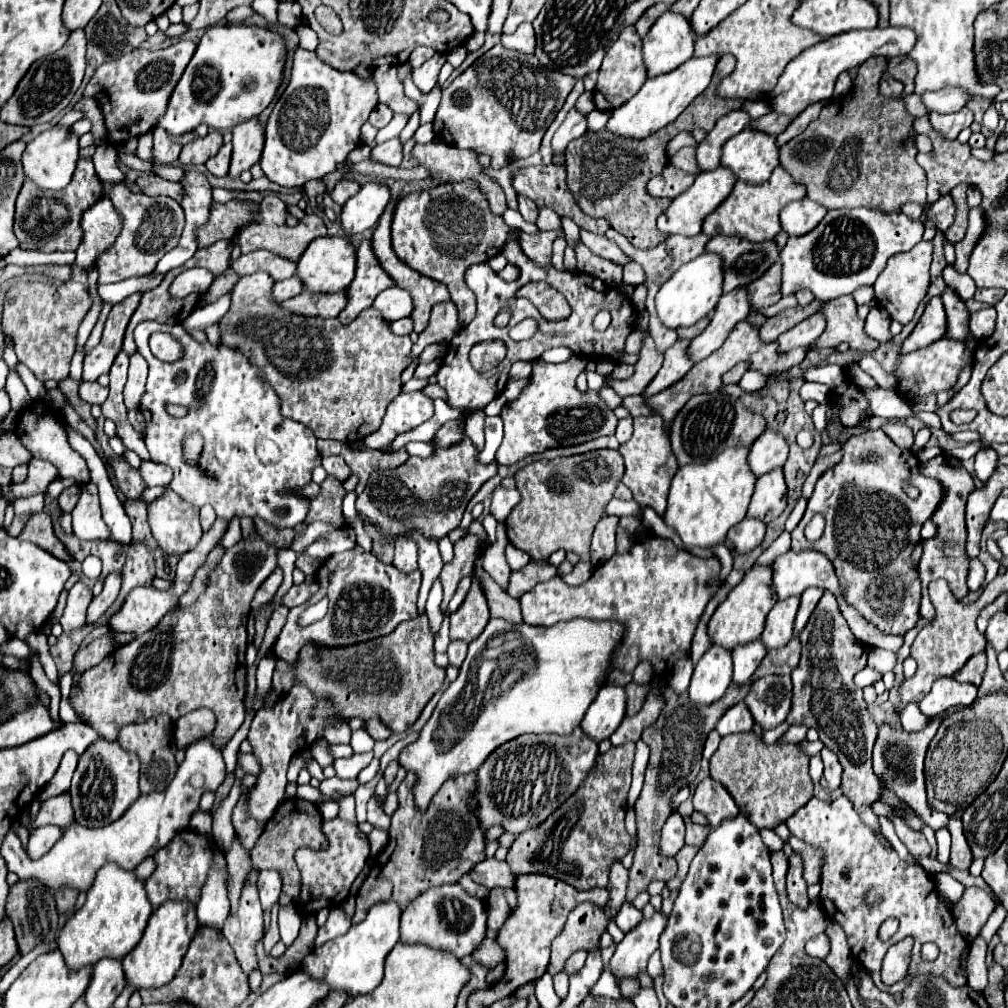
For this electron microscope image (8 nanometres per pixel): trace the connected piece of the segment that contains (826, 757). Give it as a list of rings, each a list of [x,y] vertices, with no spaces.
[[[822,748],[820,756],[822,756],[822,760],[824,760],[824,778],[826,778],[826,782],[828,782],[828,788],[830,788],[830,790],[836,790],[836,788],[840,786],[842,766],[840,766],[836,754],[834,754],[832,750],[828,750],[828,748]]]

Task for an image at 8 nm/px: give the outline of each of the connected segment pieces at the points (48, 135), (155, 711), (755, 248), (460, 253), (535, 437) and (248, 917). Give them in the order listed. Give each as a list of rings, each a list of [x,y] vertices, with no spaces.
[[[50,128],[36,136],[32,142],[28,142],[24,156],[22,156],[22,166],[26,180],[34,182],[36,186],[44,190],[62,190],[66,184],[70,184],[72,172],[76,168],[78,160],[78,136],[70,134],[68,128]]]
[[[260,536],[254,538],[254,542],[238,542],[234,548],[228,548],[222,556],[218,568],[210,574],[210,582],[206,592],[198,598],[196,606],[192,608],[178,608],[162,622],[142,634],[140,638],[134,638],[128,644],[118,646],[114,652],[110,652],[98,666],[92,666],[90,670],[80,674],[80,680],[70,690],[70,706],[78,710],[90,726],[106,736],[106,740],[116,740],[122,726],[134,724],[134,722],[146,722],[152,716],[168,714],[172,720],[178,720],[186,712],[192,712],[196,708],[210,708],[216,714],[216,730],[214,730],[214,746],[222,748],[234,732],[244,722],[244,696],[246,696],[246,662],[244,652],[248,646],[248,634],[246,634],[246,618],[250,614],[250,602],[258,586],[272,574],[276,568],[276,548],[266,546]]]
[[[726,236],[710,238],[710,242],[706,244],[706,252],[722,256],[724,294],[760,278],[778,260],[780,254],[774,240],[752,244],[742,238],[726,238]]]
[[[476,182],[440,184],[418,194],[408,194],[398,202],[392,218],[392,250],[412,270],[448,286],[452,302],[458,306],[460,326],[464,326],[476,314],[476,294],[468,289],[464,274],[472,264],[486,262],[496,256],[510,230],[512,228],[506,226],[500,216],[490,212]]]
[[[572,356],[562,364],[538,360],[538,378],[534,376],[524,392],[514,402],[508,402],[506,410],[500,414],[504,418],[504,440],[496,454],[498,464],[514,464],[528,454],[536,454],[552,446],[572,446],[614,434],[618,418],[612,410],[598,398],[596,392],[590,396],[590,392],[580,392],[574,386],[576,376],[584,368],[586,362],[582,356]]]
[[[252,870],[250,884],[242,888],[238,912],[230,914],[222,928],[222,934],[234,948],[236,958],[246,974],[250,974],[250,970],[258,966],[254,944],[256,940],[260,940],[262,932],[264,932],[264,924],[262,924],[262,908],[256,892],[256,870]]]

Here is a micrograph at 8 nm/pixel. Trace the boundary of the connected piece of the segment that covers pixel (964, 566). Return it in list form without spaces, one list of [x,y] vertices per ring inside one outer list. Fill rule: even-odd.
[[[936,456],[924,464],[920,464],[920,474],[934,478],[942,484],[944,496],[932,514],[932,522],[936,524],[936,534],[928,540],[922,540],[922,558],[918,562],[918,574],[922,580],[922,604],[920,610],[931,612],[932,604],[928,595],[928,585],[933,579],[944,578],[952,590],[952,594],[962,600],[968,594],[968,568],[970,568],[970,556],[966,554],[966,518],[964,518],[964,508],[966,508],[966,498],[970,490],[974,490],[972,476],[968,470],[960,464],[958,458],[952,456]],[[927,588],[927,594],[926,594]]]

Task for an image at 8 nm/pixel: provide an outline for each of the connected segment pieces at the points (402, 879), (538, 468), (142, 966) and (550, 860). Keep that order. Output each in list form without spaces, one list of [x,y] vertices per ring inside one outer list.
[[[414,774],[406,776],[398,788],[398,810],[392,814],[390,840],[374,858],[372,870],[356,896],[356,914],[352,924],[362,922],[368,910],[380,902],[396,902],[404,910],[428,888],[454,884],[462,874],[470,872],[474,864],[484,860],[484,830],[478,826],[478,818],[466,810],[466,798],[474,788],[474,774],[456,776],[446,782],[426,812],[414,810],[412,784]]]
[[[602,448],[576,456],[562,456],[554,460],[536,460],[524,466],[514,474],[516,488],[522,500],[514,506],[514,510],[506,518],[506,534],[510,542],[526,550],[532,558],[548,558],[552,552],[564,548],[568,552],[576,552],[582,562],[590,562],[590,538],[596,522],[602,518],[602,510],[612,498],[616,486],[624,476],[624,458],[618,450]]]
[[[164,902],[150,916],[142,940],[122,960],[126,984],[136,988],[136,990],[160,988],[160,986],[168,984],[176,976],[180,962],[182,962],[182,956],[186,954],[188,944],[194,938],[196,930],[198,930],[198,920],[196,920],[196,908],[194,906],[186,906],[186,902]]]
[[[634,742],[610,748],[598,756],[596,770],[590,772],[570,802],[562,804],[538,828],[522,832],[510,846],[506,862],[514,876],[518,874],[550,874],[578,890],[606,888],[608,870],[614,860],[630,848],[630,836],[624,828],[626,794],[630,788],[630,772],[634,762]]]

